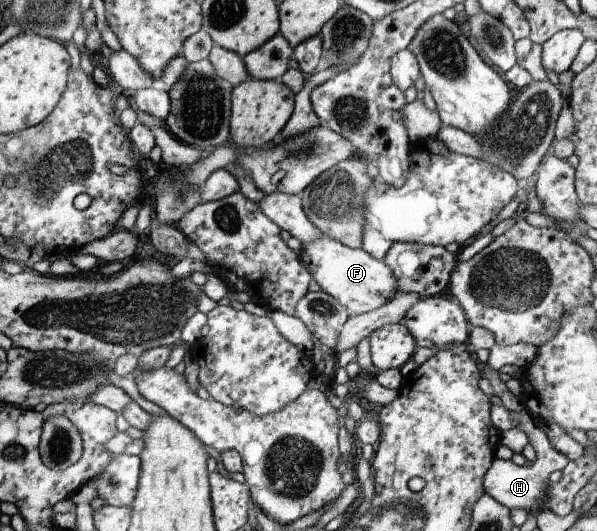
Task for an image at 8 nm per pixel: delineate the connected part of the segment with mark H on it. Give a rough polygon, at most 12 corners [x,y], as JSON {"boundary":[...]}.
{"boundary":[[526,409],[517,427],[537,456],[531,467],[495,457],[486,494],[508,509],[546,507],[550,473],[570,459]]}

